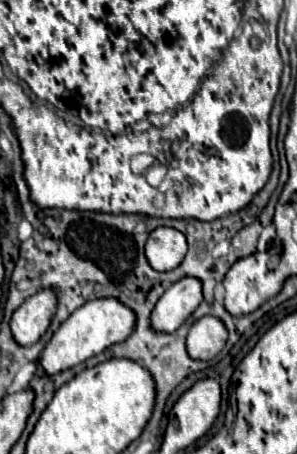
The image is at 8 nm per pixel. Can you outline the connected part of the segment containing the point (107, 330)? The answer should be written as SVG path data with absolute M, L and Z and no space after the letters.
M108 298L108 300L90 300L88 304L80 306L72 316L52 334L50 342L44 346L42 354L38 356L38 372L42 376L54 376L58 372L64 372L100 352L110 348L116 342L124 342L130 332L132 332L134 316L124 308L118 300Z

